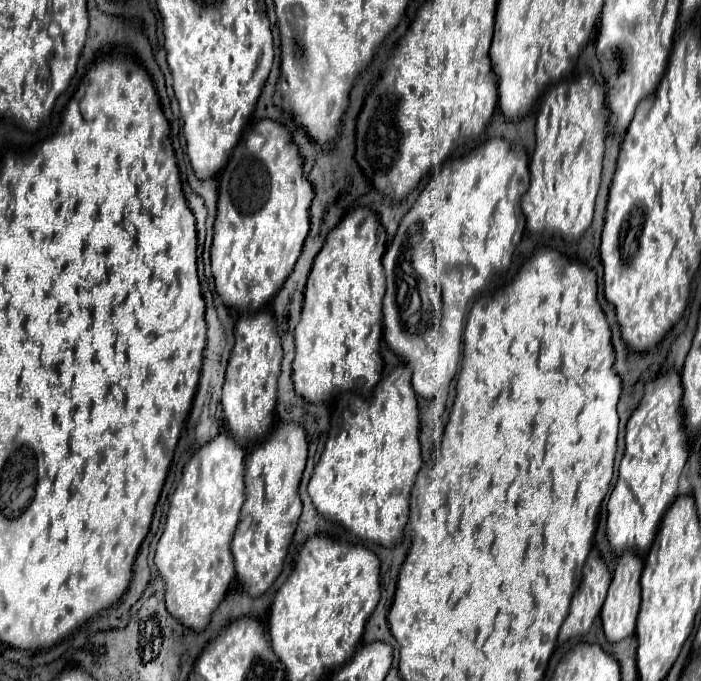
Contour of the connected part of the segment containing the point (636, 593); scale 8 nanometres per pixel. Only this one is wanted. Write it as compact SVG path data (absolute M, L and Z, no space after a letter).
M622 552L616 570L614 570L614 578L612 584L608 588L608 596L606 602L602 606L600 618L602 618L602 628L606 634L608 642L620 642L626 636L632 636L636 630L636 616L638 616L638 608L640 608L640 574L642 574L642 558L636 552Z

